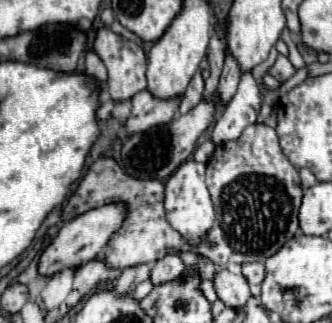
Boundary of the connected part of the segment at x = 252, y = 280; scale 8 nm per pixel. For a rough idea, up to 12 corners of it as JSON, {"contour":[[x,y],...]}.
{"contour":[[245,263],[243,275],[249,285],[265,279],[261,263]]}

